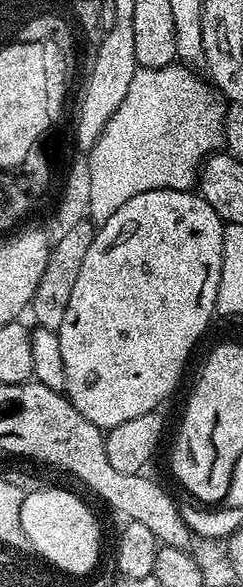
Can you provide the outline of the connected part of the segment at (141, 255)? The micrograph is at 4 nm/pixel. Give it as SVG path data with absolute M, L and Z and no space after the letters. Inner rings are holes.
M158 189L145 191L141 195L133 195L129 203L121 203L105 223L95 230L93 243L89 243L89 251L85 255L85 263L81 263L81 271L77 274L77 283L73 287L73 295L69 298L69 308L65 310L65 320L57 330L61 343L61 359L65 362L65 396L101 430L109 430L129 419L137 419L137 415L156 412L159 404L179 385L179 376L199 341L199 336L207 329L211 317L216 316L217 287L221 283L221 263L223 262L223 230L225 223L209 207L204 197L198 192L186 189Z

